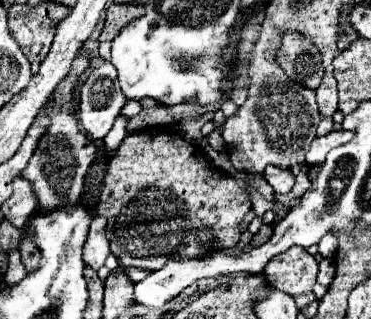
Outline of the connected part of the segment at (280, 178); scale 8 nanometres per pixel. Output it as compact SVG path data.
M266 166L264 170L264 178L268 180L268 184L274 188L274 192L278 194L286 194L292 190L294 186L294 176L286 170L280 170L278 166Z

